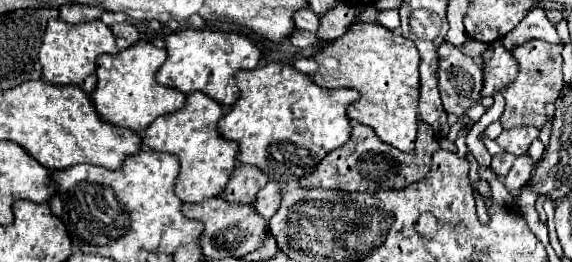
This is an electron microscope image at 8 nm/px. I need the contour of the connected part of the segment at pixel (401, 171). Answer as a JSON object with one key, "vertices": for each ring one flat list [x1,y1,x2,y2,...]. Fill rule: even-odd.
{"vertices":[[352,122,350,140,328,154,316,170,300,180,302,188,324,188,324,190,344,190,344,192,376,192,376,190,402,190,410,184,416,184,426,178,432,168,432,154,440,148,436,136,428,126,420,122,418,142,414,152,402,152,390,144,384,144,372,128,366,128,360,122]]}

